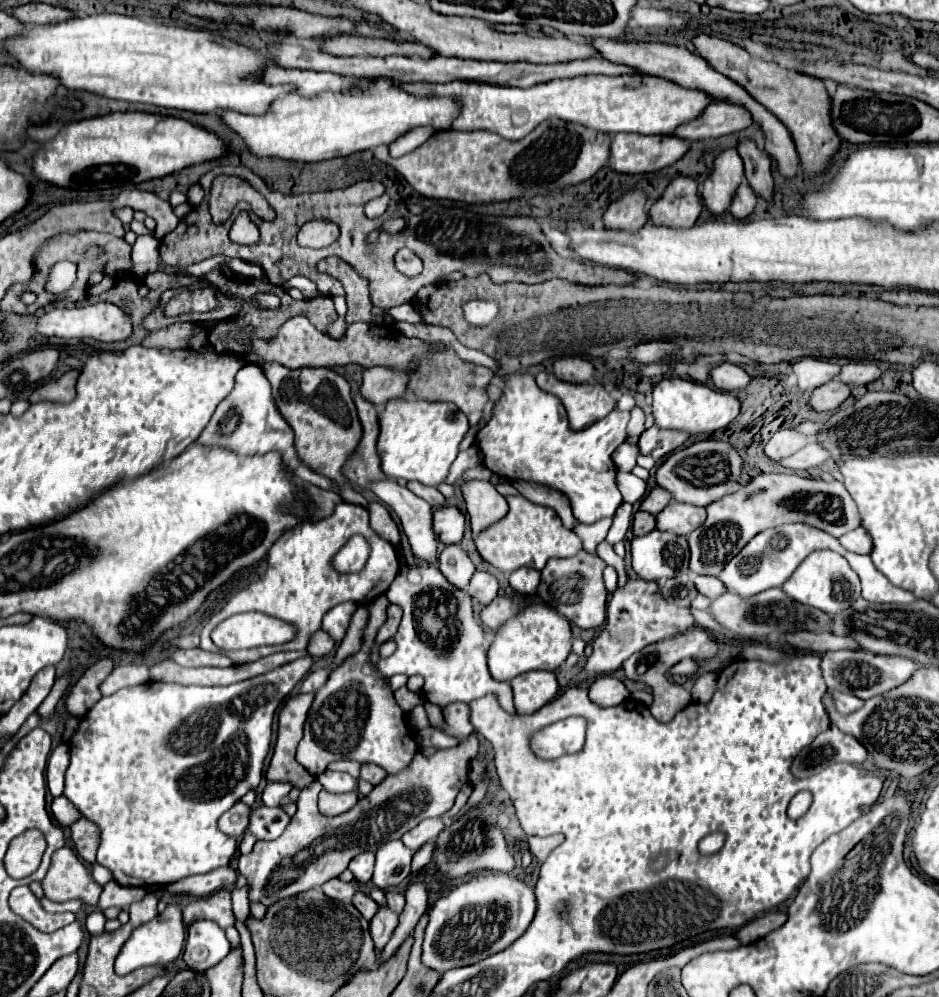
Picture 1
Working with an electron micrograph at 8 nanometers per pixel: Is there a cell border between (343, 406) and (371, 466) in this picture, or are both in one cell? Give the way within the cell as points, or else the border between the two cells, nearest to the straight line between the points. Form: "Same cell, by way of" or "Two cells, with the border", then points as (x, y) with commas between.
Two cells, with the border (355, 397), (354, 403), (356, 404), (362, 426), (362, 436), (355, 451), (345, 462), (342, 473), (359, 490)

